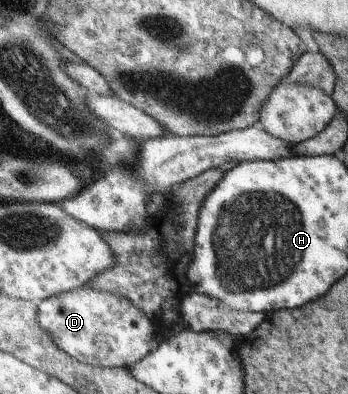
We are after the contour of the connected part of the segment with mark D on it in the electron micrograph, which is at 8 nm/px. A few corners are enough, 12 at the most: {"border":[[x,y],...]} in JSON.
{"border":[[87,287],[42,300],[64,353],[129,367],[166,339],[123,295]]}

